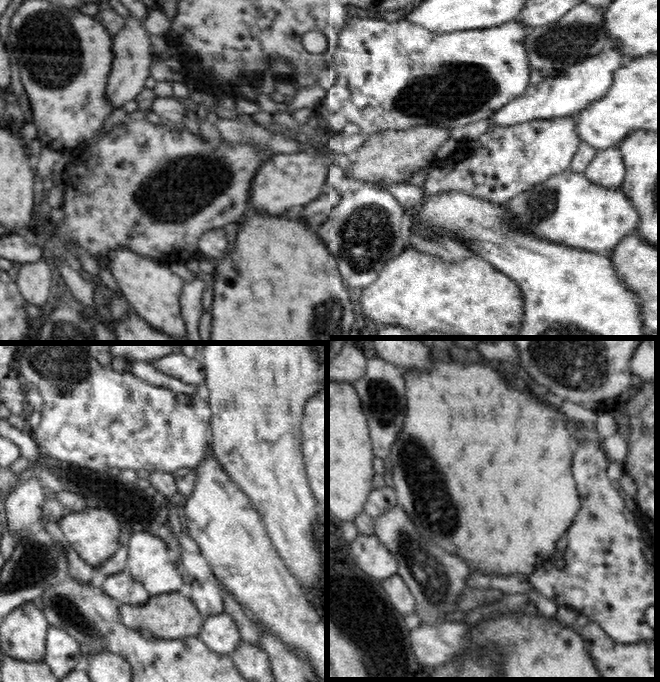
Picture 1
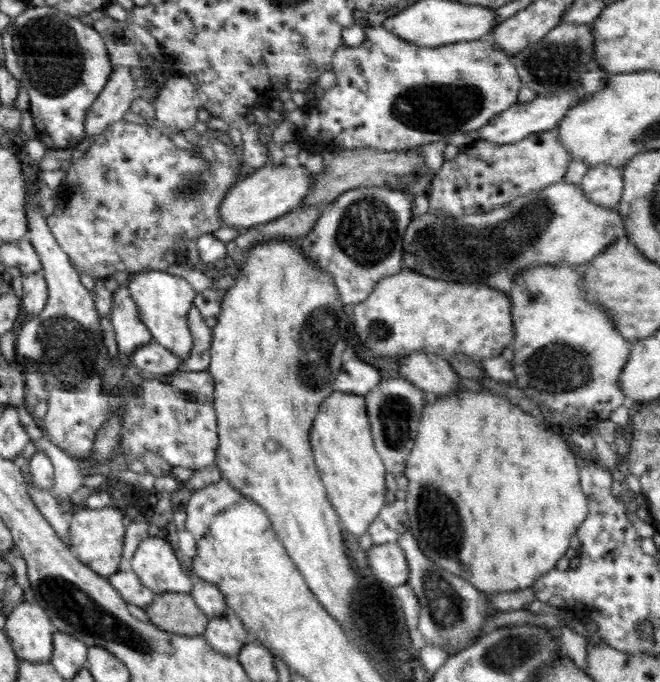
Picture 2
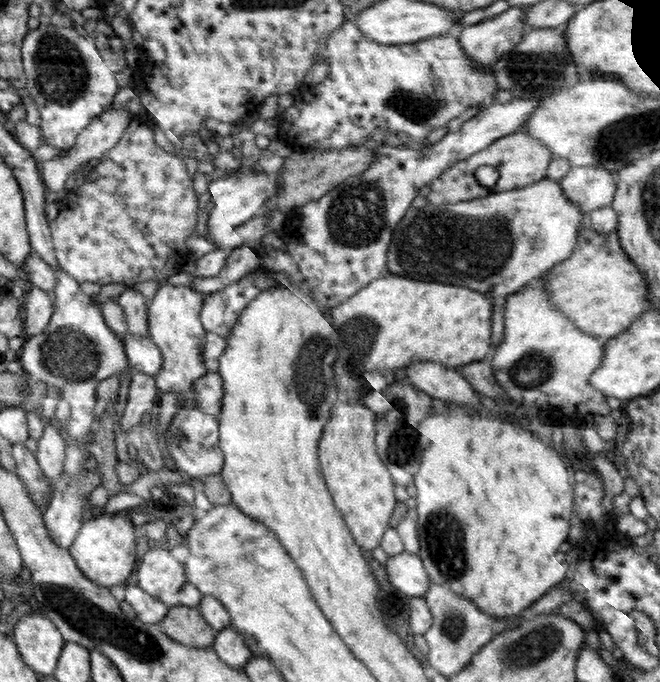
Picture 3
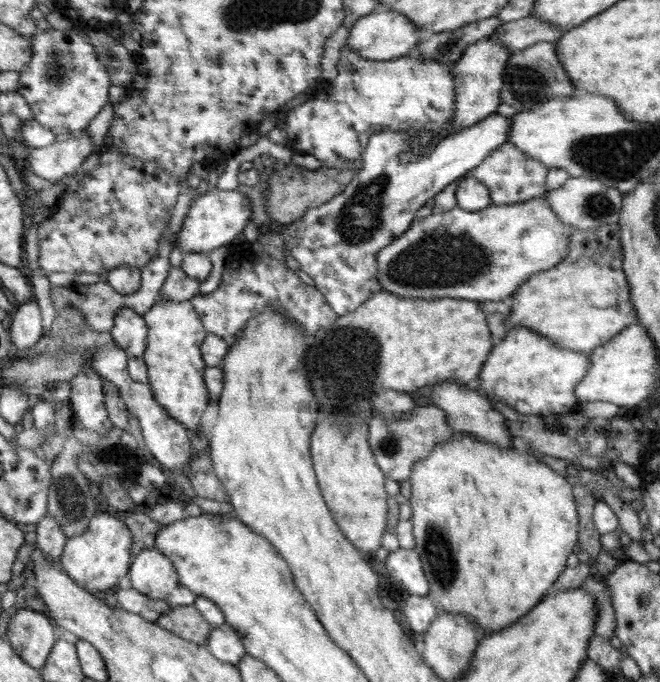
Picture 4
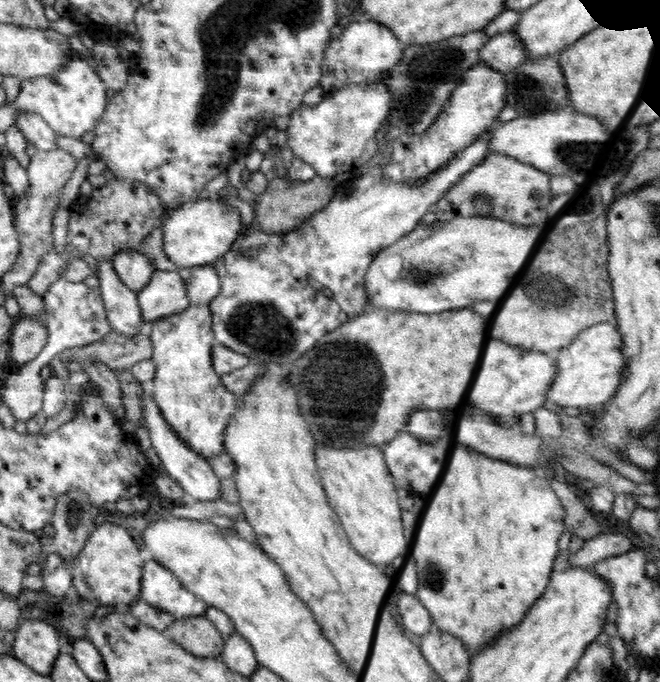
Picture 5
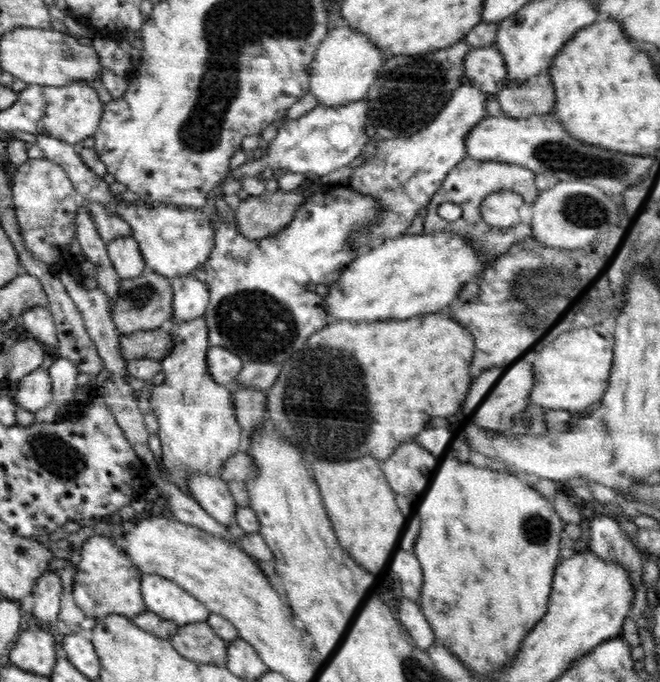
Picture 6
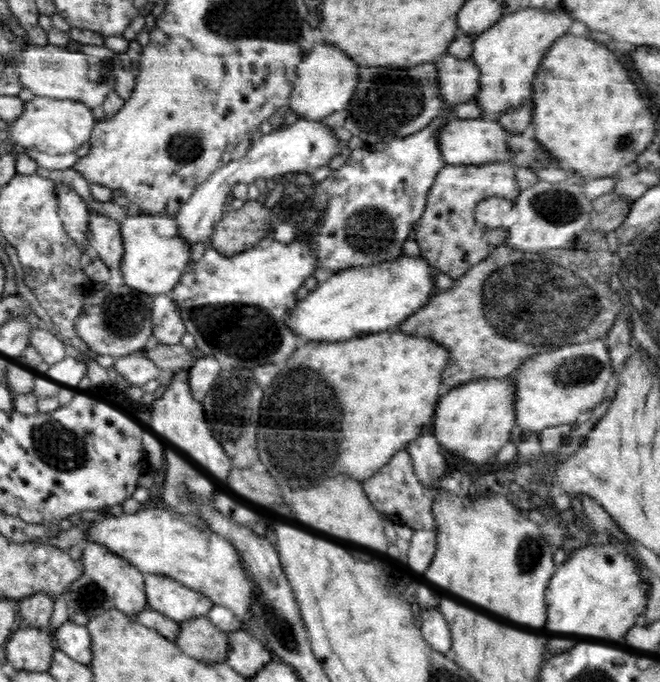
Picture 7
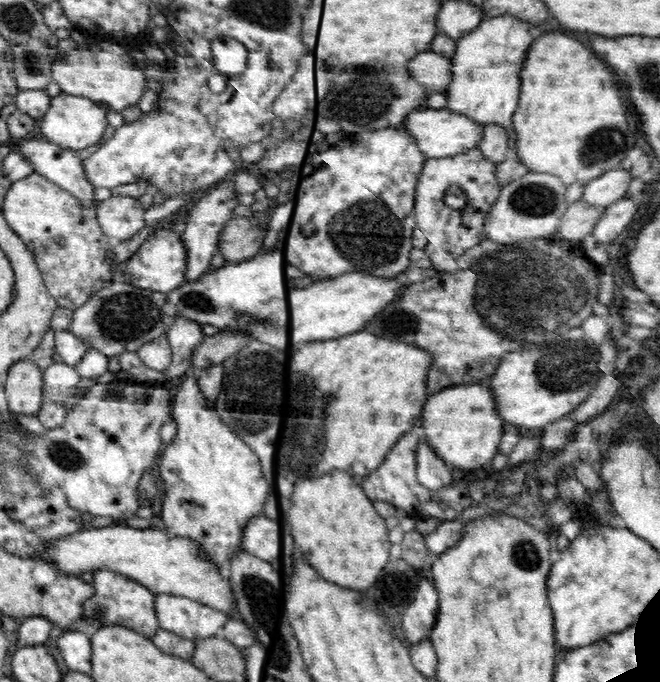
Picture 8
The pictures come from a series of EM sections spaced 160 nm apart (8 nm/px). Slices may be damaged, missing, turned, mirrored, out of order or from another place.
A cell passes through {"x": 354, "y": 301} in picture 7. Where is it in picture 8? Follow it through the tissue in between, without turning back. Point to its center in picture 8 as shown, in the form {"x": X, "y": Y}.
{"x": 331, "y": 308}

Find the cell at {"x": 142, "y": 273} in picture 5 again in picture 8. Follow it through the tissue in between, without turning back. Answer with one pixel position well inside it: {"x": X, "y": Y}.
{"x": 122, "y": 218}

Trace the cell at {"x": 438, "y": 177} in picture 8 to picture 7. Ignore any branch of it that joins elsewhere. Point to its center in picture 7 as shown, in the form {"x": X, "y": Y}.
{"x": 449, "y": 239}

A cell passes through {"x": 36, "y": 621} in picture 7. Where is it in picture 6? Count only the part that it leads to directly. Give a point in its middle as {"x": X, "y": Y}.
{"x": 46, "y": 599}

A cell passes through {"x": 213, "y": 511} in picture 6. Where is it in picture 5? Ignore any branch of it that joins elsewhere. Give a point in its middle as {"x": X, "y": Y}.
{"x": 194, "y": 474}

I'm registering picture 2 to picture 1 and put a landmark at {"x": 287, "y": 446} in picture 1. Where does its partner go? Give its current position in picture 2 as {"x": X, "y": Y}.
{"x": 294, "y": 441}

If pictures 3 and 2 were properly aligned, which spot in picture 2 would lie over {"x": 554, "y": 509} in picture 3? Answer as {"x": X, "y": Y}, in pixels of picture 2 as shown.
{"x": 561, "y": 516}

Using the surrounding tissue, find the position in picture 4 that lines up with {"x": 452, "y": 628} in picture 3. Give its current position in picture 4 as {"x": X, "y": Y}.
{"x": 445, "y": 621}

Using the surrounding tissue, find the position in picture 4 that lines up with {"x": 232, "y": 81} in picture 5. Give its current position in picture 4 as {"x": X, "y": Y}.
{"x": 230, "y": 80}

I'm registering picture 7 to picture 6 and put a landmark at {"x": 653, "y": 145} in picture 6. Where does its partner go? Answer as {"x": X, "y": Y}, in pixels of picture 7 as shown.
{"x": 642, "y": 143}

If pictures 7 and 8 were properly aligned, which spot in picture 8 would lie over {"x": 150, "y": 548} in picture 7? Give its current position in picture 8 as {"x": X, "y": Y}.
{"x": 158, "y": 562}

